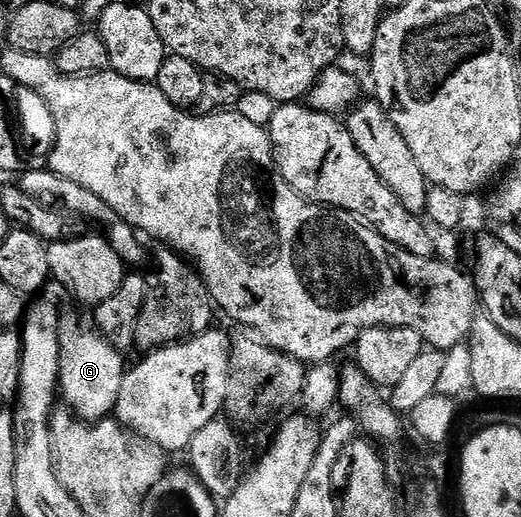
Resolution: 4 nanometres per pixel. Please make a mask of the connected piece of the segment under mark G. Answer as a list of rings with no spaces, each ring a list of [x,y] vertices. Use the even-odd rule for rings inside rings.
[[[63,310],[59,314],[58,344],[60,345],[58,386],[61,398],[62,395],[66,398],[65,406],[73,411],[77,418],[85,421],[87,424],[98,423],[101,419],[111,418],[114,415],[114,406],[118,403],[120,385],[124,381],[128,370],[128,363],[122,360],[123,352],[102,334],[93,318],[85,319],[78,311]]]

